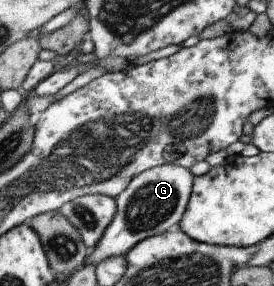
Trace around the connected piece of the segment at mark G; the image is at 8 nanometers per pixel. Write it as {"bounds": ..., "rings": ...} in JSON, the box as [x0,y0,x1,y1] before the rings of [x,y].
{"bounds":[86,164,195,267],"rings":[[[178,164],[156,166],[135,177],[132,183],[114,198],[118,212],[103,233],[103,239],[90,251],[86,264],[97,267],[111,257],[124,256],[146,238],[166,233],[174,225],[179,225],[192,197],[194,182],[195,175],[192,171]]]}

